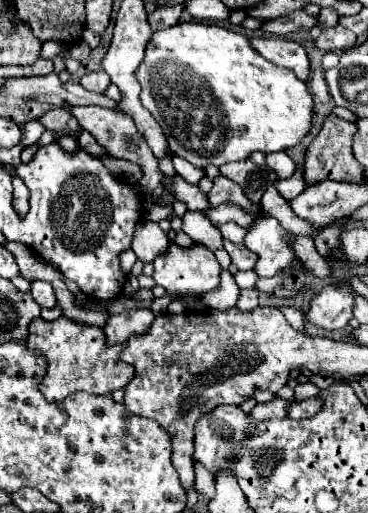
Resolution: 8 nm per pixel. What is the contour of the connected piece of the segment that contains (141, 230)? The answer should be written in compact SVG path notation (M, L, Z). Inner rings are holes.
M142 220L136 226L134 240L132 240L132 250L136 252L138 260L152 262L156 256L167 251L169 244L170 238L168 238L168 234L156 222Z

